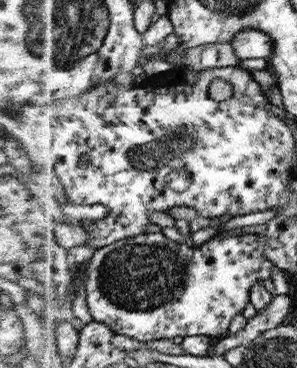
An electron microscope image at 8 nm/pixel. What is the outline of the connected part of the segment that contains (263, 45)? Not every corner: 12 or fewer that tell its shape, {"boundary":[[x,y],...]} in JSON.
{"boundary":[[248,29],[232,44],[241,60],[271,58],[275,40]]}

